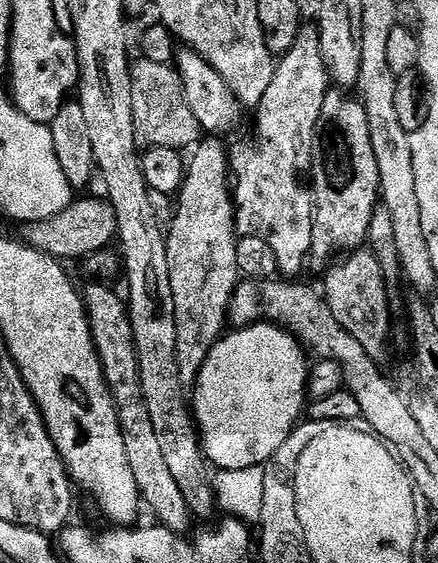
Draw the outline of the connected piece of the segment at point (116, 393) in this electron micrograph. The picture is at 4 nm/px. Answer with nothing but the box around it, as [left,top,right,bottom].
[82,283,194,534]

